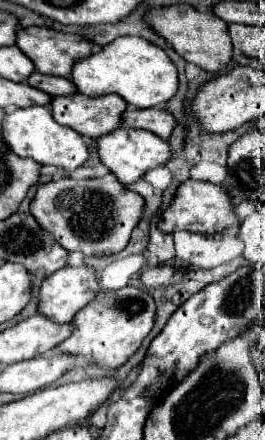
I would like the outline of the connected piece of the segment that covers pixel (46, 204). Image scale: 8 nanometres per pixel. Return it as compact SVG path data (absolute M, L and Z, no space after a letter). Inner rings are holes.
M108 174L104 178L62 178L42 184L30 204L30 212L34 212L38 224L42 224L68 252L78 250L84 256L104 256L126 248L130 232L142 220L144 204L138 192L128 190L114 174Z

